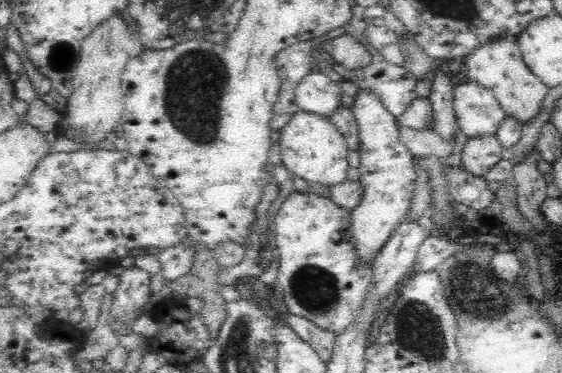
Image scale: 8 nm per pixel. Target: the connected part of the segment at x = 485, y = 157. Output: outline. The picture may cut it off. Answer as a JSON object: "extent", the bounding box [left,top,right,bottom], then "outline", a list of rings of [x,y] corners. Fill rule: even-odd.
{"extent":[458,135,503,177],"outline":[[[496,135],[468,138],[464,142],[458,163],[461,167],[465,167],[465,171],[469,174],[483,177],[502,159],[501,154],[503,154],[503,148]]]}

